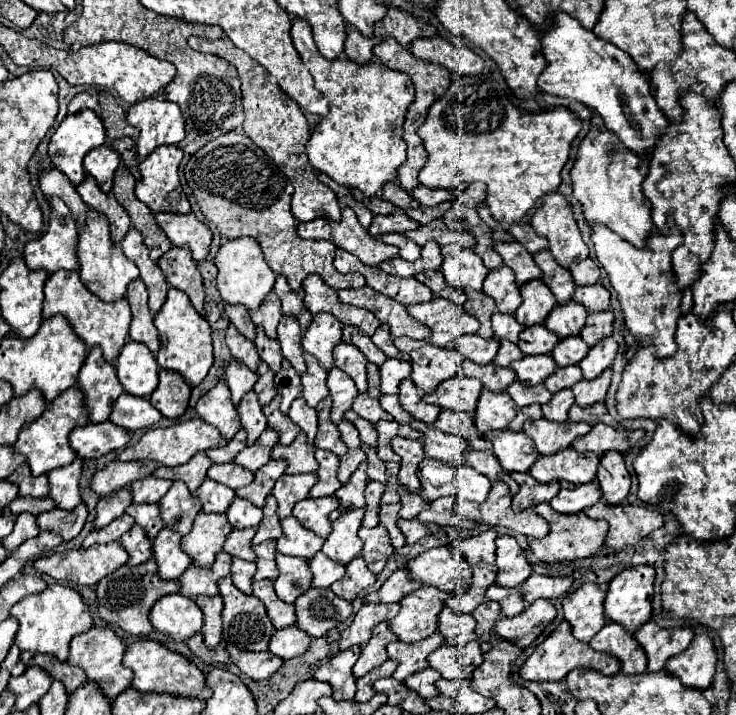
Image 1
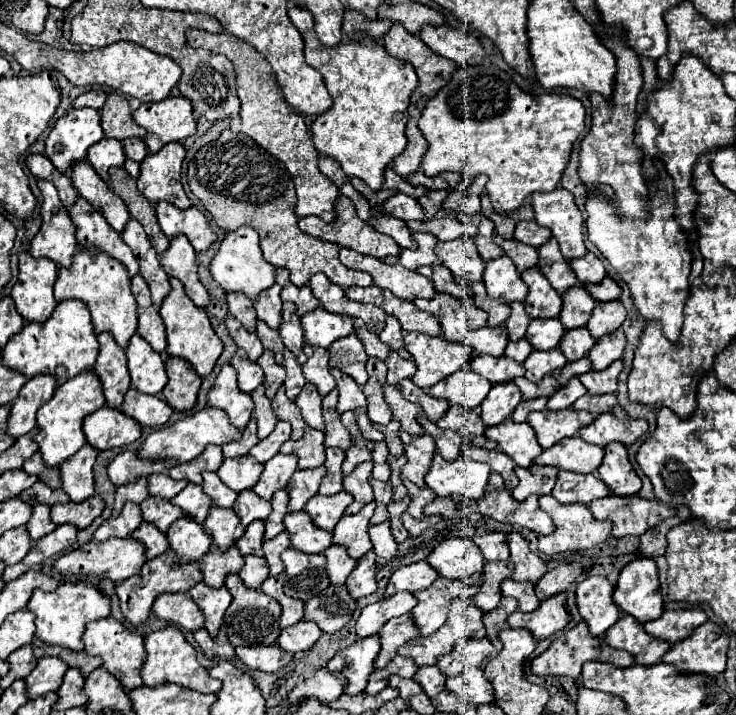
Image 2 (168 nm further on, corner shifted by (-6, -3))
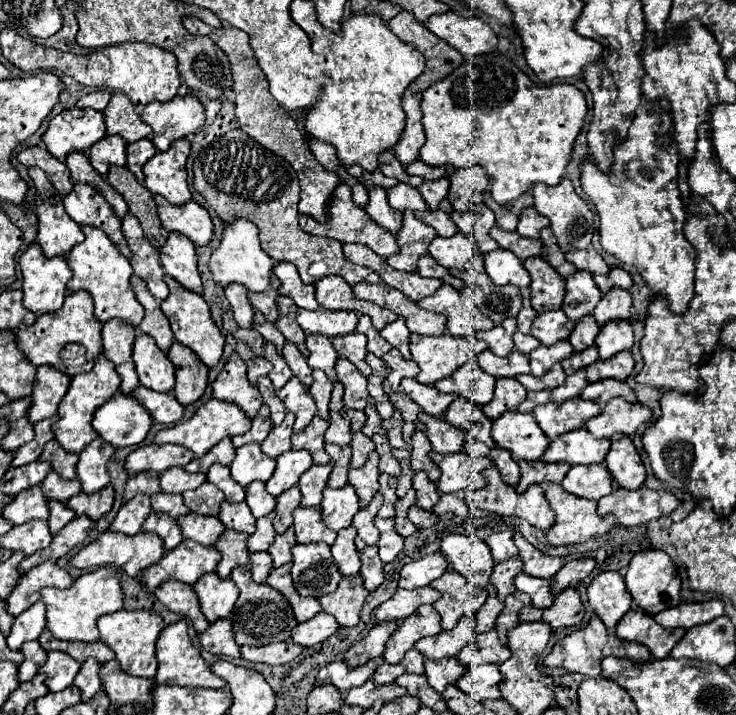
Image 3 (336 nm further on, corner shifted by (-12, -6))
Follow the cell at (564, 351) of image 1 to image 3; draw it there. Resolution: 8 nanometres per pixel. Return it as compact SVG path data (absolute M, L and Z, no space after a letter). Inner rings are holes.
M586 315L584 319L580 319L570 335L570 343L574 345L576 351L584 351L586 347L594 345L596 335L600 333L600 325L596 323L596 319L592 315Z

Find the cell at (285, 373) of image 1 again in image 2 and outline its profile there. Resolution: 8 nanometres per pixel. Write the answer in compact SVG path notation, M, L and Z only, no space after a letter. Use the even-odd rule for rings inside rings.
M284 352L284 368L286 368L286 380L284 380L284 388L286 388L286 396L290 400L296 400L296 396L300 394L302 386L306 384L304 376L302 376L302 368L296 362L292 352Z

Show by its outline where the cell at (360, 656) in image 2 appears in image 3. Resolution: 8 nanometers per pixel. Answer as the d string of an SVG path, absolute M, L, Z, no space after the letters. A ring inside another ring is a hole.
M384 621L384 623L374 625L362 641L354 643L346 651L346 663L350 667L358 667L358 665L364 665L366 661L370 661L374 657L380 657L384 653L386 641L396 631L396 627L398 627L396 621Z

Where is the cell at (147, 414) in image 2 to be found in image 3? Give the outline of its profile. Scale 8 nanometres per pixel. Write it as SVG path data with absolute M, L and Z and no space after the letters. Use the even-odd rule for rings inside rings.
M138 387L132 395L150 411L152 419L158 423L174 425L184 415L184 405L180 405L178 399L170 393L156 393L152 389Z

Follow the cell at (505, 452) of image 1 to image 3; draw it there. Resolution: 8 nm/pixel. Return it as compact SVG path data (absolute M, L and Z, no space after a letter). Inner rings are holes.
M504 411L504 415L494 421L492 439L498 447L508 449L516 461L540 459L550 443L548 437L540 431L534 417L520 411Z

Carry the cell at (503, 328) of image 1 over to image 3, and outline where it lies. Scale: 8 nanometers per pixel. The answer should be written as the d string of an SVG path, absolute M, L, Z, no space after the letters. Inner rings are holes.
M524 289L522 291L522 299L524 299L524 305L522 305L522 309L520 309L520 313L518 313L518 331L522 331L522 333L530 333L530 325L532 325L532 321L534 321L534 317L538 315L532 307L530 307L530 289Z

